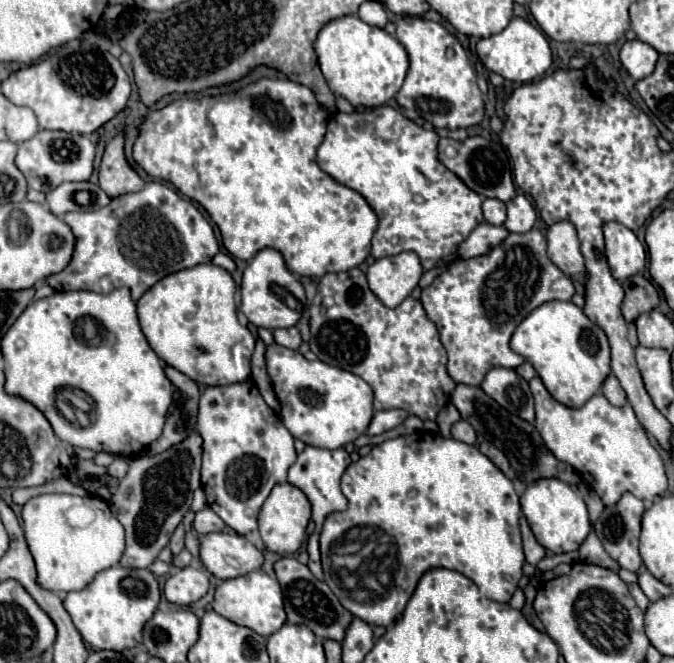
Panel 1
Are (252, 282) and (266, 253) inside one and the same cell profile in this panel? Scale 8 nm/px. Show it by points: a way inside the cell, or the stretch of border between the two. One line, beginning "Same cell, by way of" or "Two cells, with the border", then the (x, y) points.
Same cell, by way of (261, 270)

